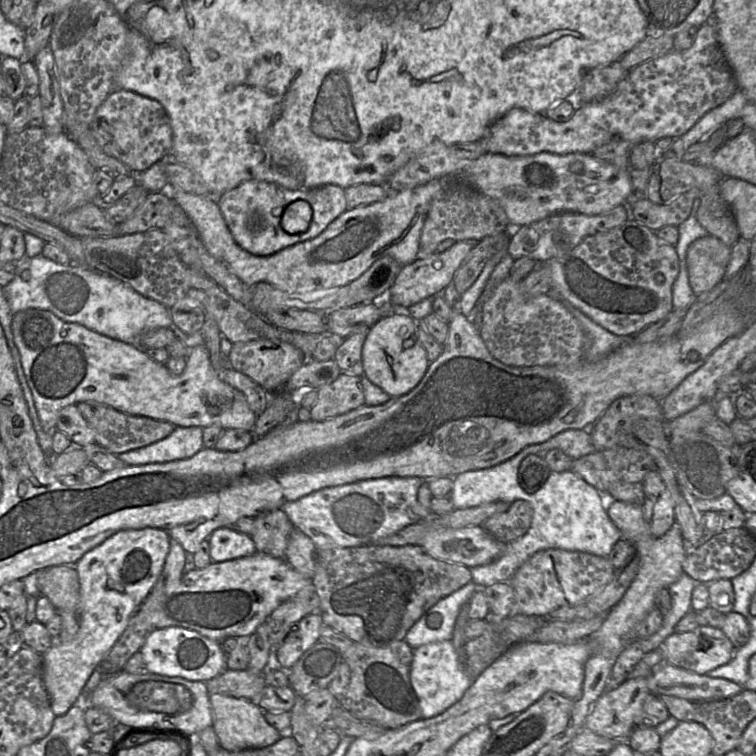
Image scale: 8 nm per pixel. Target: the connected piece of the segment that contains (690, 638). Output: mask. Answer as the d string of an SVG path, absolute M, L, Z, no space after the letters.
M700 626L691 632L672 633L659 650L667 663L706 675L730 662L736 648L722 629Z

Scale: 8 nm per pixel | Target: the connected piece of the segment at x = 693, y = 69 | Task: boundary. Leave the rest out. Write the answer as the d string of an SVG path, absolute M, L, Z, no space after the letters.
M708 21L699 28L689 49L672 49L632 68L612 93L600 100L577 105L569 120L557 122L544 113L513 108L492 123L479 142L486 152L530 156L541 152L592 154L613 138L626 140L632 145L655 143L663 137L676 139L737 90L736 79L720 46L715 24Z

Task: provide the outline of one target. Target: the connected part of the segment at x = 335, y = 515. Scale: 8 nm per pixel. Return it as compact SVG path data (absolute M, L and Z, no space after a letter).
M382 477L360 480L317 490L296 501L285 503L281 510L285 512L295 528L311 538L318 550L374 544L407 526L436 516L418 501L418 490L423 481L419 477Z

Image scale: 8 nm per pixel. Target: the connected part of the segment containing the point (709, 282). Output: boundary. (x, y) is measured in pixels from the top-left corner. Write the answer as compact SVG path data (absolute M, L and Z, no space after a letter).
M707 235L692 242L686 254L689 283L696 296L712 290L725 278L731 248Z

